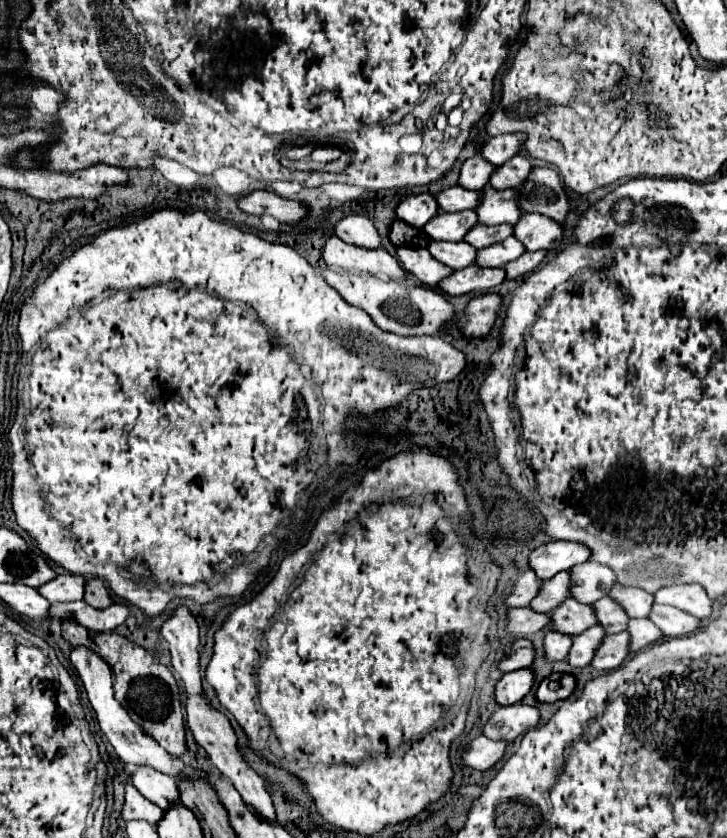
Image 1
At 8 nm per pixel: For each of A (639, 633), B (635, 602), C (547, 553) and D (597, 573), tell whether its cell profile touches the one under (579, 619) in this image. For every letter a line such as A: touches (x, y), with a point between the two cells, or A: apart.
A: apart
B: apart
C: apart
D: touches (581, 601)

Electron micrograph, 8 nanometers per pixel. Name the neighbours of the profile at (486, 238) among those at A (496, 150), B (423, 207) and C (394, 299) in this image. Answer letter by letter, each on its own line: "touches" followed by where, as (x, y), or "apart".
A: apart
B: apart
C: apart

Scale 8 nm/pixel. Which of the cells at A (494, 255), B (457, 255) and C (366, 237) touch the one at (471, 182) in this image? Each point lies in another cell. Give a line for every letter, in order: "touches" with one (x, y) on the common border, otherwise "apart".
A: apart
B: apart
C: apart

